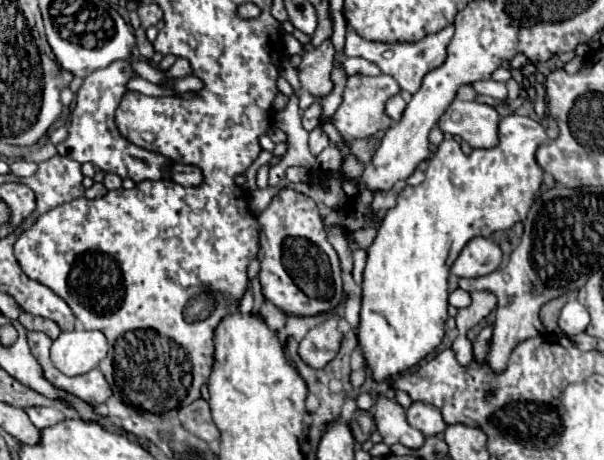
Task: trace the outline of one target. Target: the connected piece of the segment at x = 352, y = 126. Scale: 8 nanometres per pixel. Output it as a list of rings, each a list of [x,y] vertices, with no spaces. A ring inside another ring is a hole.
[[[384,73],[376,75],[376,77],[352,75],[346,81],[346,89],[342,93],[342,103],[332,117],[332,125],[338,129],[338,133],[342,137],[342,143],[336,143],[336,147],[344,155],[344,159],[352,153],[350,151],[350,141],[374,137],[378,131],[386,131],[392,125],[392,119],[386,115],[384,107],[386,107],[386,101],[396,93],[400,93],[398,83],[390,75],[384,75]]]

